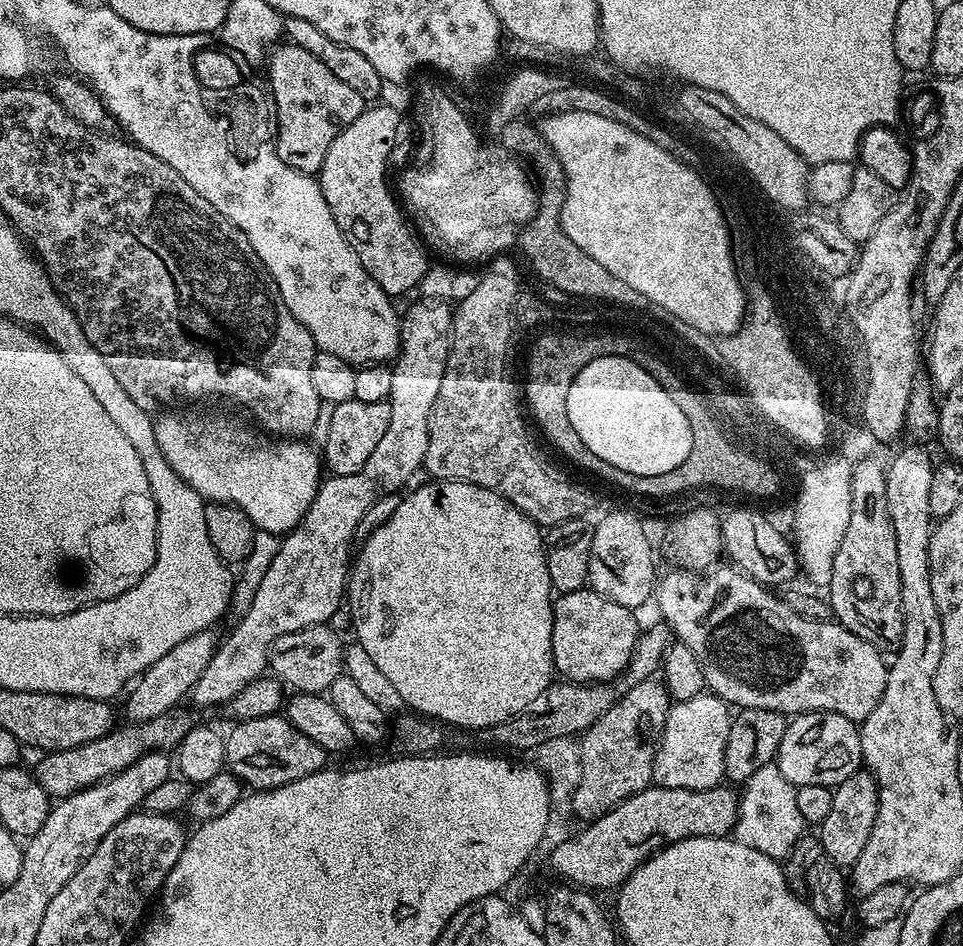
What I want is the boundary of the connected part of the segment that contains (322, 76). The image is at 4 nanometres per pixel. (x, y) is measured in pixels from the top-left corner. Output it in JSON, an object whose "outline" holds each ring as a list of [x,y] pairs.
{"outline":[[[291,42],[277,43],[269,51],[267,68],[266,84],[276,104],[278,161],[288,167],[289,173],[315,177],[322,170],[322,162],[326,162],[326,150],[330,150],[334,138],[364,113],[366,101],[323,62],[318,62],[310,50]]]}

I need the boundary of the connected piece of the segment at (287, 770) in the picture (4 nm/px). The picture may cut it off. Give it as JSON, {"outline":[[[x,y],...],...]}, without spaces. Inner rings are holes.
{"outline":[[[277,714],[275,716],[259,716],[233,723],[233,728],[226,732],[225,758],[227,771],[240,780],[241,785],[252,790],[263,790],[266,788],[277,788],[283,784],[294,782],[298,778],[306,778],[315,772],[325,771],[327,760],[330,760],[329,753],[325,752],[318,742],[306,738],[302,730],[298,730],[287,718],[287,715]]]}

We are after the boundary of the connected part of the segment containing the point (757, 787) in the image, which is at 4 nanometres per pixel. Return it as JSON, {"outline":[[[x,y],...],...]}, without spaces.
{"outline":[[[773,762],[754,770],[750,778],[745,780],[739,793],[740,809],[734,829],[734,838],[742,846],[750,846],[754,850],[762,850],[770,858],[783,861],[784,856],[792,852],[792,847],[806,831],[802,814],[795,804],[796,785],[782,778],[782,770]]]}

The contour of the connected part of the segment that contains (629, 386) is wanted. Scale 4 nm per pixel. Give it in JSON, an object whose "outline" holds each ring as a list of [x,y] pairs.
{"outline":[[[627,355],[600,357],[586,365],[570,386],[566,411],[590,454],[630,474],[663,474],[681,466],[691,452],[686,416],[663,386]]]}

